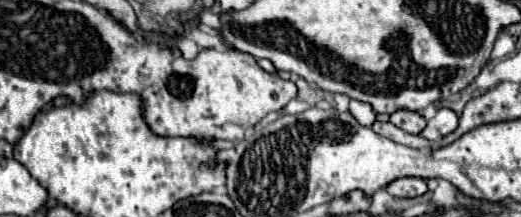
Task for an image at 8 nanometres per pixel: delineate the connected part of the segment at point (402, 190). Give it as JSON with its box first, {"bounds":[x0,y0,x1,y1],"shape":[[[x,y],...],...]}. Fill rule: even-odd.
{"bounds":[386,177,428,199],"shape":[[[404,177],[400,181],[394,181],[392,185],[388,185],[386,189],[392,197],[400,197],[400,199],[416,199],[422,197],[428,191],[428,185],[424,179],[418,177]]]}

